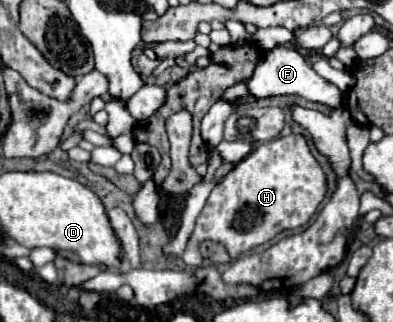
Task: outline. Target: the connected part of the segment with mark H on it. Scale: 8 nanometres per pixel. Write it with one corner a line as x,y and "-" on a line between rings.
303,134
275,138
271,142
259,144
217,182
197,218
191,242
221,242
229,256
237,258
239,254
269,242
283,230
305,226
315,214
317,206
323,202
325,194
327,176
311,154
307,138

